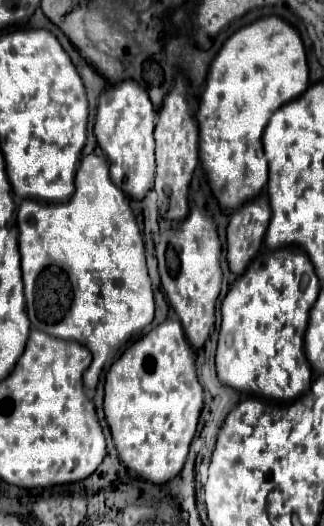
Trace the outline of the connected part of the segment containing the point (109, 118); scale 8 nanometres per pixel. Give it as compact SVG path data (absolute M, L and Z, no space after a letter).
M125 80L121 84L105 90L99 98L99 108L97 108L95 126L93 126L97 144L109 158L111 180L115 182L115 186L119 186L127 196L131 196L135 200L143 200L145 194L153 188L155 118L157 118L157 112L151 104L151 100L131 80Z

